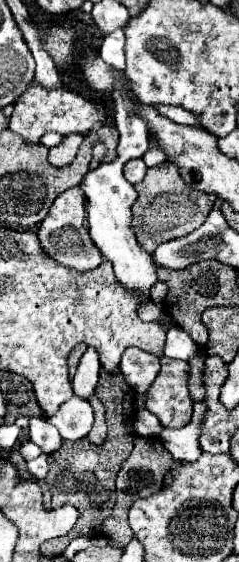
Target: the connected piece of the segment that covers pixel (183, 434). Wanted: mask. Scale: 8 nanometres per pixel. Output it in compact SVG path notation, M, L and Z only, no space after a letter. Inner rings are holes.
M202 401L194 403L194 415L192 415L190 425L186 425L182 429L164 429L160 433L164 447L180 463L194 463L194 461L198 461L198 455L202 455L202 449L198 445L202 413L204 413L204 403Z

